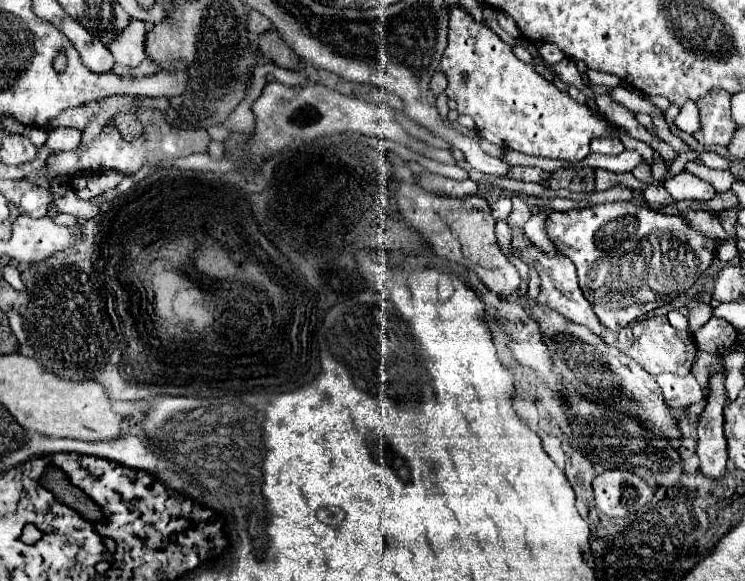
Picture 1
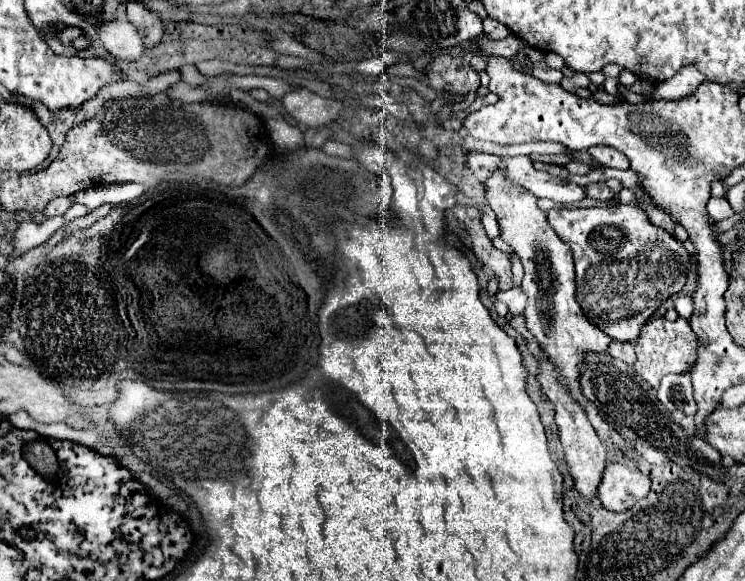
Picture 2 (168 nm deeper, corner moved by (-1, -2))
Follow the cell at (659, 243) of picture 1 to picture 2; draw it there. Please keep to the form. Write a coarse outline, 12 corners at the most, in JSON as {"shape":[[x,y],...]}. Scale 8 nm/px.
{"shape":[[635,206],[549,210],[583,314],[631,342],[689,252]]}

